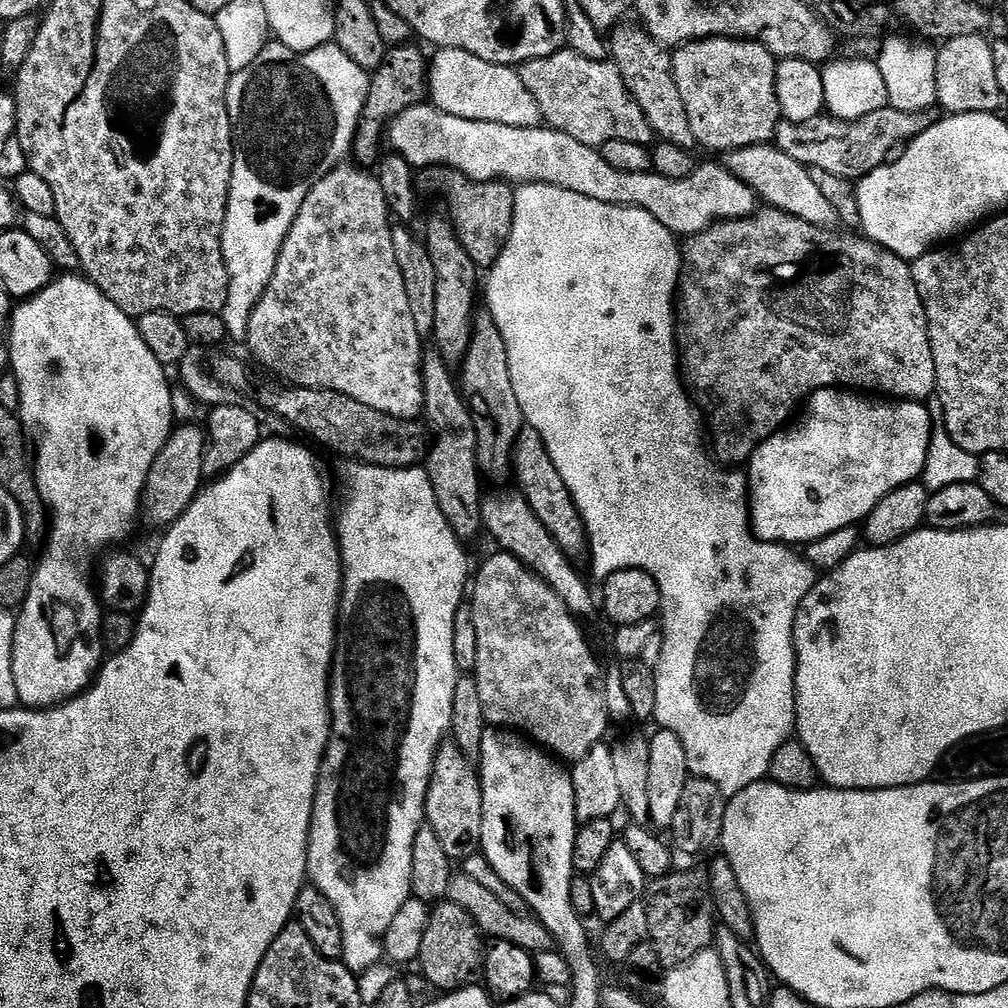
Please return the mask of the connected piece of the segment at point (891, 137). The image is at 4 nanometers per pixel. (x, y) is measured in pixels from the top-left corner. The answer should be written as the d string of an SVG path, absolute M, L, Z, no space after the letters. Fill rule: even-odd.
M891 106L856 121L842 121L825 114L819 120L811 120L805 124L781 122L776 127L774 143L782 150L782 154L788 154L790 158L794 158L794 162L804 165L809 170L814 168L827 170L830 174L838 174L838 178L858 182L866 174L870 174L875 168L879 168L881 164L885 163L893 155L892 148L899 149L911 142L915 136L921 136L934 122L932 115L931 111L903 112Z

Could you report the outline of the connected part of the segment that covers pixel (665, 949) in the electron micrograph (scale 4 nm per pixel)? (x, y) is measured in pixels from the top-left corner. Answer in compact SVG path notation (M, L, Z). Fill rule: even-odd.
M707 871L679 872L655 877L647 885L643 901L649 919L648 940L665 969L677 968L690 962L694 954L713 947L718 927L716 908L712 902Z

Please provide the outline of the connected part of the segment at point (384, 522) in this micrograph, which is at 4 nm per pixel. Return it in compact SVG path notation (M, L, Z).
M352 462L347 465L348 469L344 472L344 505L338 508L338 515L334 520L336 530L336 539L340 542L340 567L342 569L342 583L340 585L340 611L338 613L338 623L336 625L336 649L334 650L334 658L332 659L332 674L328 677L328 709L332 711L332 737L328 739L328 749L324 755L324 761L320 767L320 777L316 783L316 797L314 798L314 810L312 811L312 829L308 835L308 880L311 887L317 888L330 902L330 906L334 906L334 914L338 914L338 922L342 930L342 957L344 965L351 972L359 974L360 993L362 994L362 1002L365 1006L374 1006L378 1002L378 998L382 995L382 990L386 990L386 986L394 983L392 976L393 969L388 968L372 968L376 964L376 959L381 959L384 956L384 936L390 928L390 924L397 917L402 906L410 899L413 899L412 894L412 847L414 846L414 834L418 834L418 830L425 823L426 817L424 814L424 803L426 802L426 794L428 793L428 783L432 777L432 767L434 766L434 758L436 752L440 749L440 745L445 743L446 737L449 735L452 727L452 711L454 710L454 686L458 679L458 669L454 662L454 618L456 611L465 603L466 589L470 584L470 572L468 576L468 556L464 553L465 545L462 543L456 531L448 525L446 518L442 514L442 510L438 506L438 502L434 498L434 486L428 477L428 469L424 466L415 468L383 468L382 466L374 466L373 464L361 464Z

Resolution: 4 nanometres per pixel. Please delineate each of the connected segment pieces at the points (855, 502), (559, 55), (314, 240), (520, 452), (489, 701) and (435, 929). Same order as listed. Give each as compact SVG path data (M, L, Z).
M823 388L808 397L803 412L800 421L762 442L746 468L752 530L771 544L807 546L843 527L859 525L894 489L921 479L930 446L932 419L920 402L889 402L852 390Z
M561 50L546 58L528 60L518 68L522 78L522 86L534 94L534 102L538 102L543 123L550 128L556 128L562 134L570 134L577 142L599 149L606 142L638 142L651 145L654 133L649 126L642 107L631 96L622 74L611 62L588 61L571 50Z
M341 166L327 172L320 181L306 194L306 202L298 210L298 218L294 218L294 226L290 226L290 234L286 234L286 242L280 251L278 262L274 266L274 274L258 302L254 306L254 314L250 314L248 339L246 347L252 356L268 372L277 372L281 381L298 388L321 388L334 390L338 394L346 394L346 398L354 398L354 402L362 402L362 406L370 406L382 414L390 414L390 418L419 421L424 416L424 363L425 349L420 348L422 337L414 322L414 314L410 314L410 298L406 298L406 282L402 282L402 270L398 266L398 258L394 254L394 238L392 237L393 221L386 206L386 197L382 194L379 179L371 171L359 166Z
M525 427L520 433L518 442L512 451L512 470L514 480L520 483L519 491L524 500L530 506L530 510L546 526L548 533L554 538L561 551L569 558L575 558L579 552L583 553L586 548L586 537L584 534L584 523L580 516L576 515L576 507L572 500L568 499L566 484L550 462L550 454L546 454L546 446L533 428Z
M497 551L495 555L481 566L477 576L475 573L470 588L472 621L478 634L478 662L474 675L482 698L484 719L497 729L523 734L561 761L586 758L592 747L605 739L604 731L610 725L610 717L598 687L600 664L580 629L581 621L548 584L537 579L520 560L508 552Z
M440 902L429 911L418 967L434 987L441 988L441 993L458 992L473 987L483 977L485 951L486 940L474 918L470 918L462 906Z

